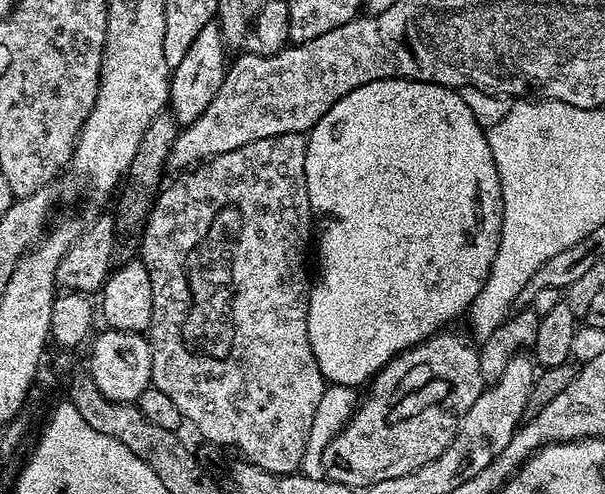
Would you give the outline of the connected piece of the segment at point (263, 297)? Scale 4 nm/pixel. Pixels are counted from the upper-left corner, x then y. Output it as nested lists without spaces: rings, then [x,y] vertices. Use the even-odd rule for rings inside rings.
[[[285,133],[284,135],[276,135],[268,139],[256,139],[244,147],[236,147],[236,151],[228,151],[219,157],[211,157],[209,162],[203,164],[201,167],[195,167],[183,172],[179,176],[182,177],[179,181],[172,182],[170,186],[167,184],[155,196],[154,203],[150,206],[150,215],[146,218],[140,229],[140,232],[142,232],[142,253],[140,253],[140,260],[144,263],[144,267],[148,270],[152,279],[152,319],[150,320],[150,328],[148,330],[148,340],[150,350],[152,351],[152,375],[150,376],[150,380],[153,388],[164,391],[164,395],[168,395],[168,399],[172,399],[172,403],[176,403],[176,407],[180,407],[183,418],[189,424],[191,421],[198,428],[198,433],[204,440],[211,441],[214,445],[231,445],[232,448],[239,449],[242,452],[239,454],[244,455],[245,460],[251,461],[256,467],[279,475],[297,473],[301,470],[305,447],[308,444],[308,435],[312,428],[312,419],[315,418],[316,409],[320,404],[320,395],[324,395],[328,384],[326,378],[322,376],[320,367],[316,363],[316,355],[312,355],[312,343],[308,339],[308,303],[310,302],[312,281],[311,278],[306,278],[306,248],[309,245],[311,248],[312,245],[312,214],[310,212],[310,200],[308,199],[308,179],[304,175],[305,158],[306,137],[301,133]]]

